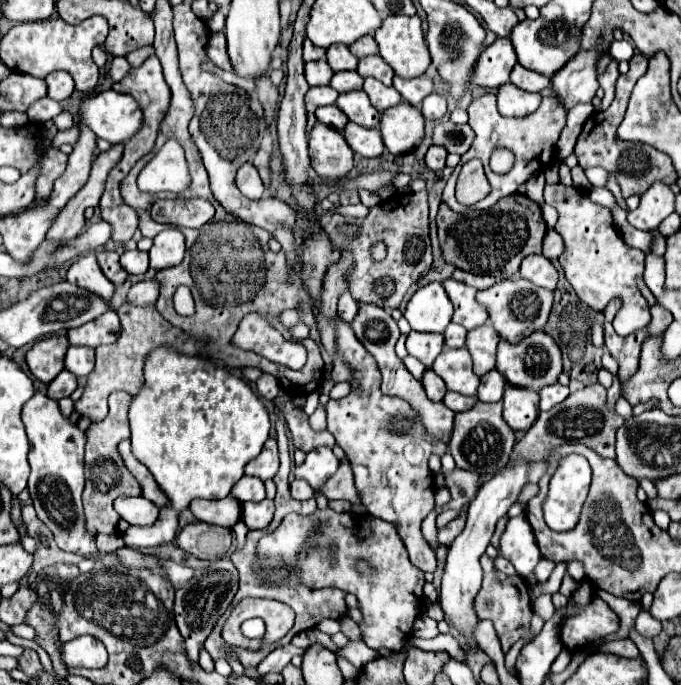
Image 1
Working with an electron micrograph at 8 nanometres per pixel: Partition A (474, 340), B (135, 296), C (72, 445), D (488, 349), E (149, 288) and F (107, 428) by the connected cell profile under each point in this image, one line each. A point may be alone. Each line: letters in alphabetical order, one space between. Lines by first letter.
A D
B E
C
F

